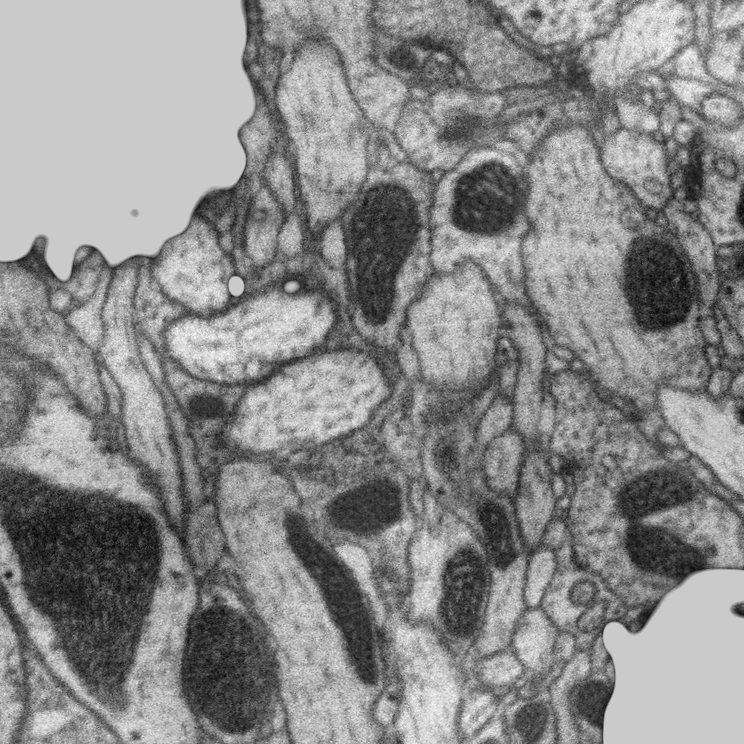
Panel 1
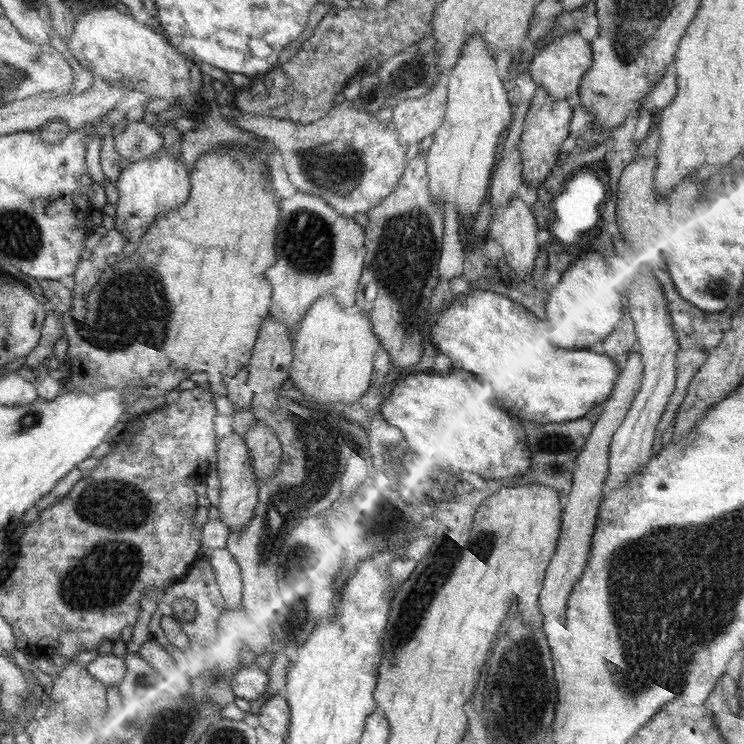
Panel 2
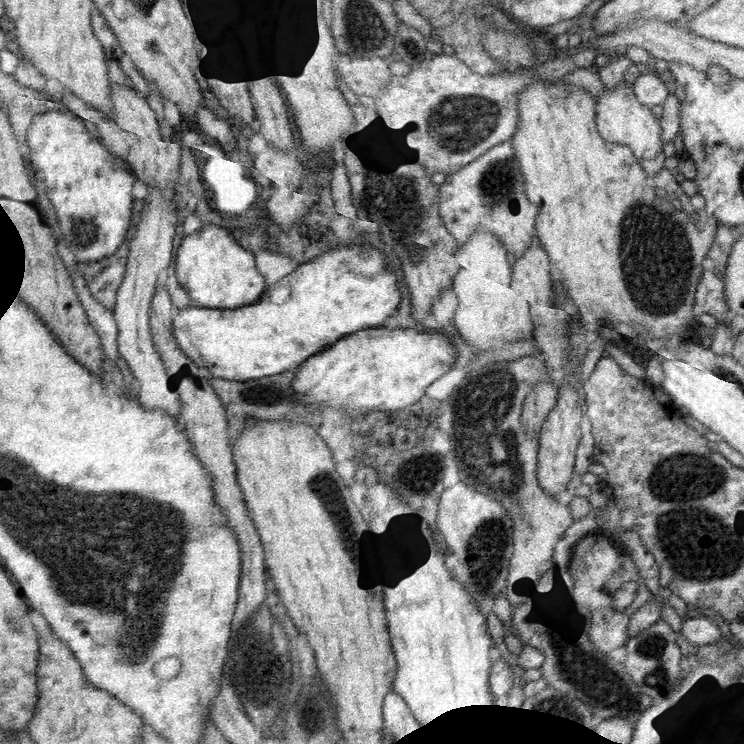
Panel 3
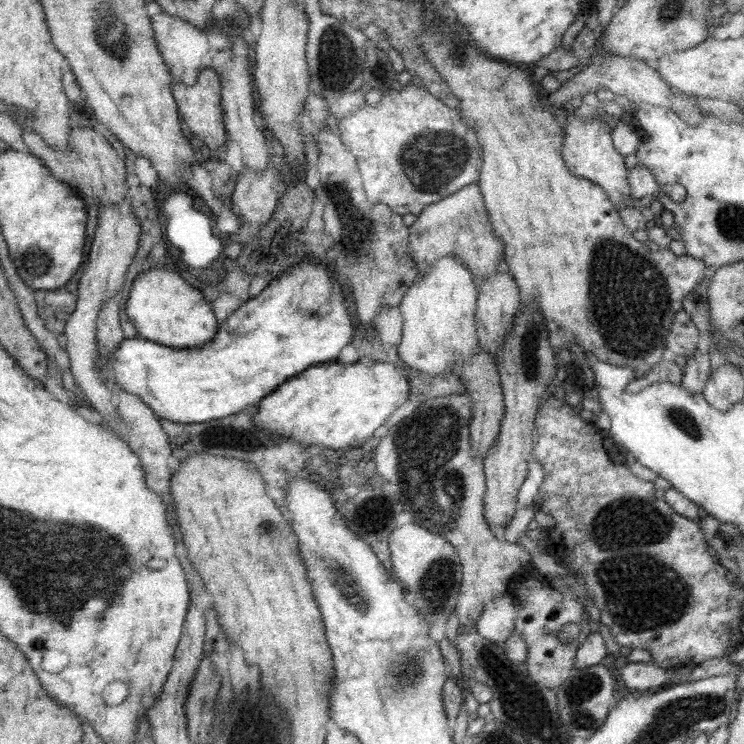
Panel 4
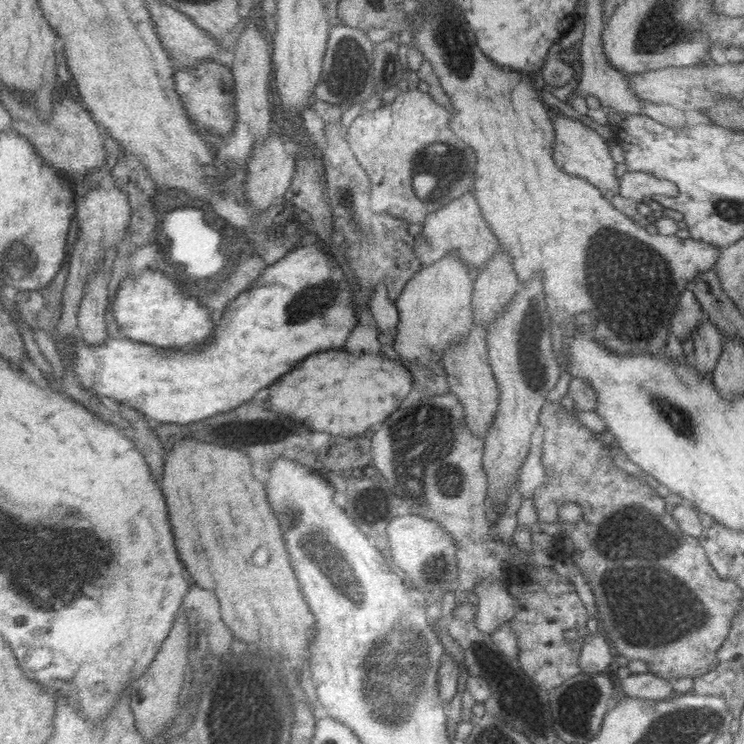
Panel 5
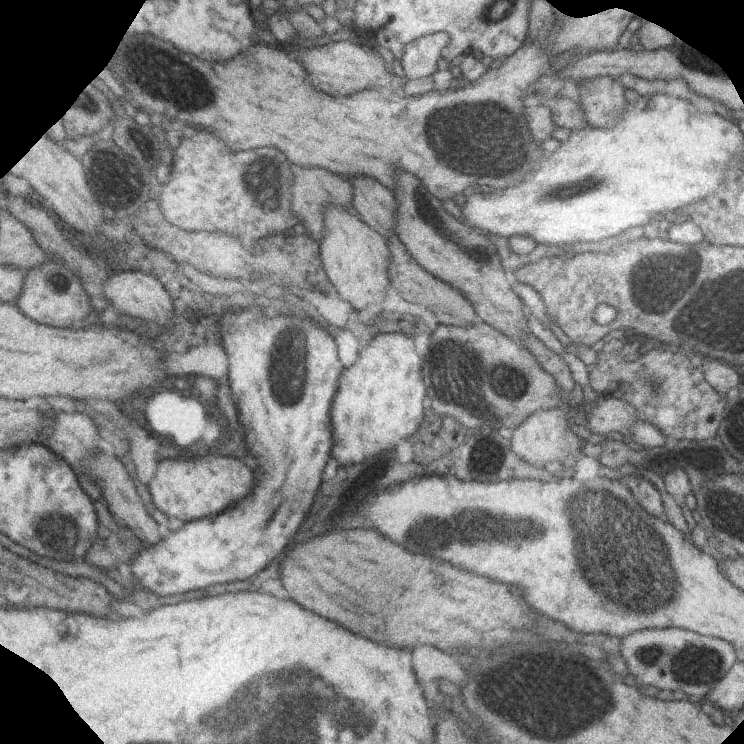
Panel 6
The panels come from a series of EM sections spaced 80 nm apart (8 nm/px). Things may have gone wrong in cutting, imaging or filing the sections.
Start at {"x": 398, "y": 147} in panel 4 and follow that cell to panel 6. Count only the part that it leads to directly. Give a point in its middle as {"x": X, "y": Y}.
{"x": 248, "y": 194}

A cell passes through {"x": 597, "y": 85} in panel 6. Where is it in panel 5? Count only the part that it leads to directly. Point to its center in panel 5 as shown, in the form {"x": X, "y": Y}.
{"x": 734, "y": 373}

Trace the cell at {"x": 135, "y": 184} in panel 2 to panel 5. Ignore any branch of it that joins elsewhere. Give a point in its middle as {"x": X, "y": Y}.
{"x": 580, "y": 152}

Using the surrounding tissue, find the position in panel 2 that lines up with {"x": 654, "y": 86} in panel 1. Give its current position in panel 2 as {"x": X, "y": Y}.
{"x": 120, "y": 112}

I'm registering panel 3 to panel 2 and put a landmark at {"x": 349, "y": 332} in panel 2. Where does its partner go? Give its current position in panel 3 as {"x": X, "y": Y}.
{"x": 478, "y": 290}

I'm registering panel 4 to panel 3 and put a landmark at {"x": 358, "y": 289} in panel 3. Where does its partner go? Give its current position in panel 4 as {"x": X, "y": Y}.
{"x": 304, "y": 326}

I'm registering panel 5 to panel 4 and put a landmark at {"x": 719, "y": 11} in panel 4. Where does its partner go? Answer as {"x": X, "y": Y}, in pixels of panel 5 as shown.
{"x": 699, "y": 36}

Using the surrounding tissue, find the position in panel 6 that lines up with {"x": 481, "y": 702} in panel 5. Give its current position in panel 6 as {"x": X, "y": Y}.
{"x": 687, "y": 494}

